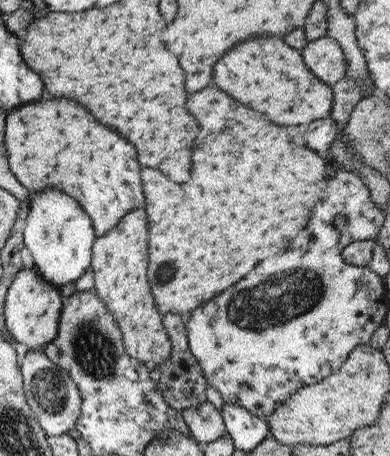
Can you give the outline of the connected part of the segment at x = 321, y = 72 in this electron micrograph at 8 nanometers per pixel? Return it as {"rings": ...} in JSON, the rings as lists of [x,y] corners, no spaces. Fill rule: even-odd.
{"rings":[[[325,34],[316,40],[307,41],[300,50],[300,56],[308,70],[329,87],[344,76],[346,66],[342,50],[335,40]]]}

